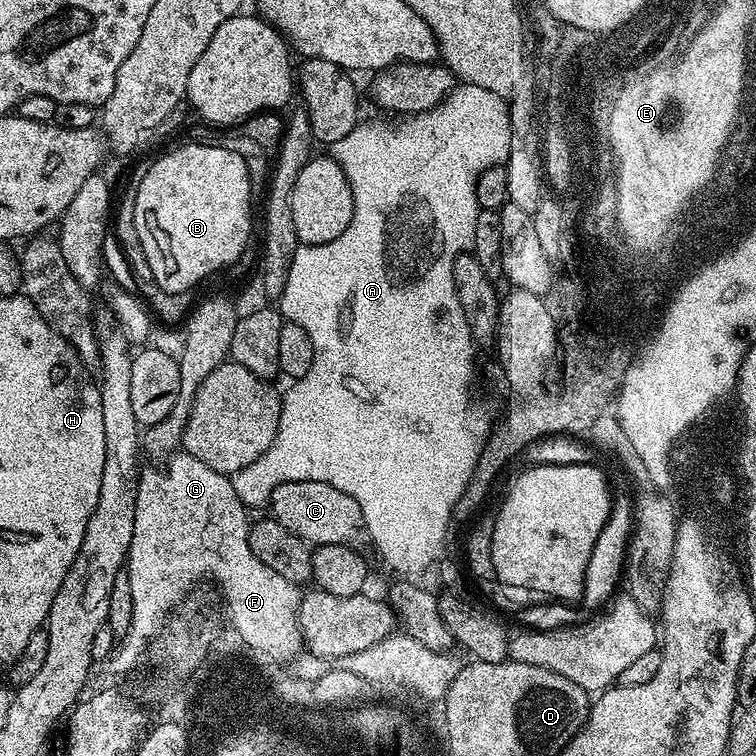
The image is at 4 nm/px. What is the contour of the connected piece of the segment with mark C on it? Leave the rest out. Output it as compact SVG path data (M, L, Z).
M313 480L286 482L274 490L270 501L271 508L271 519L282 522L282 526L286 526L291 532L298 534L298 538L302 538L310 546L345 544L347 548L359 549L360 543L368 540L368 527L365 526L362 518L362 506L358 506L358 502L354 502L354 498L350 498L350 494L346 494L342 490L334 490L334 486L330 486L326 482L314 482Z

